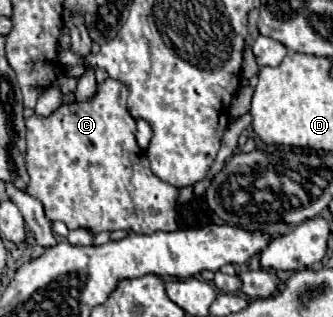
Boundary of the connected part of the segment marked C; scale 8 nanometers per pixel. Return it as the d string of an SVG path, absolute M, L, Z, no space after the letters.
M106 78L104 82L98 84L96 94L88 100L88 102L70 102L70 104L62 104L56 112L52 112L50 116L36 116L32 114L26 120L26 164L28 164L28 174L30 174L30 184L28 184L28 194L38 198L44 204L44 212L48 216L48 220L62 220L70 230L72 228L86 228L92 234L104 232L104 230L130 230L134 234L152 234L156 230L176 230L176 194L178 190L174 186L168 186L166 182L160 182L152 172L150 172L150 162L146 158L146 152L136 144L136 120L132 118L132 114L128 114L128 106L126 106L126 98L128 98L128 88L114 78Z

